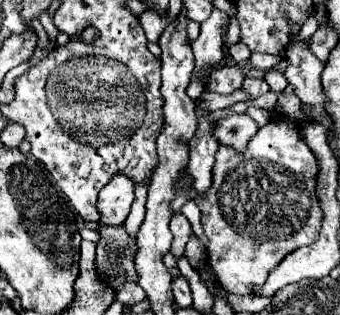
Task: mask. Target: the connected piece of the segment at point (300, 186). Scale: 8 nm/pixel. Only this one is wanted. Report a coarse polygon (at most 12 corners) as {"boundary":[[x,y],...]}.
{"boundary":[[279,115],[219,145],[207,265],[253,295],[319,235],[317,159]]}

